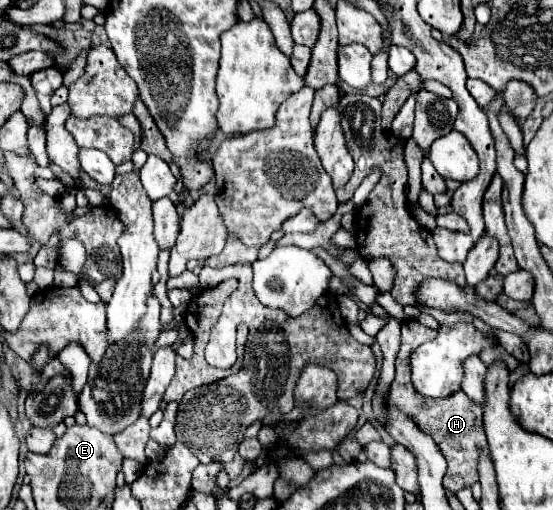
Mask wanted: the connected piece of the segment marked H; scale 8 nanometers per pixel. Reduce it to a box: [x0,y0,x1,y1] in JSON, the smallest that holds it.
[389,320,489,492]

